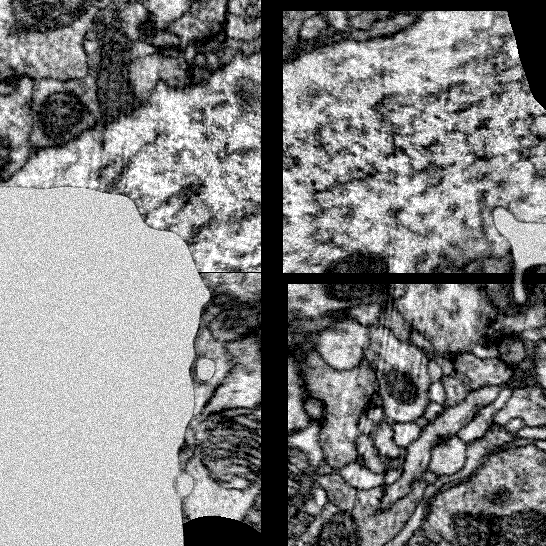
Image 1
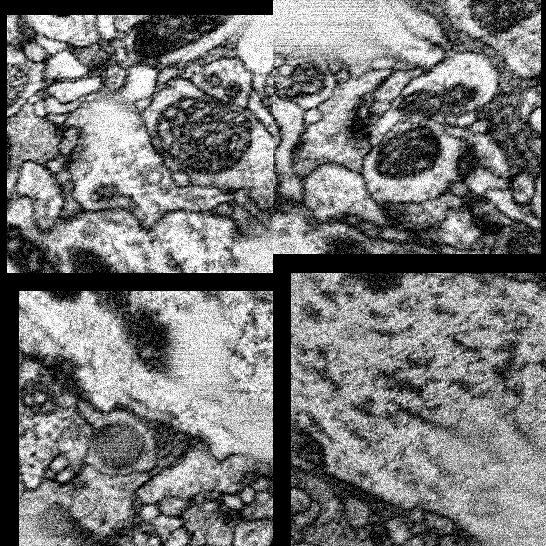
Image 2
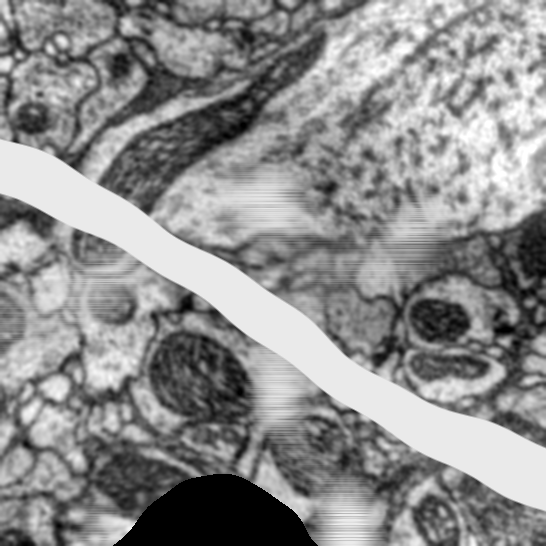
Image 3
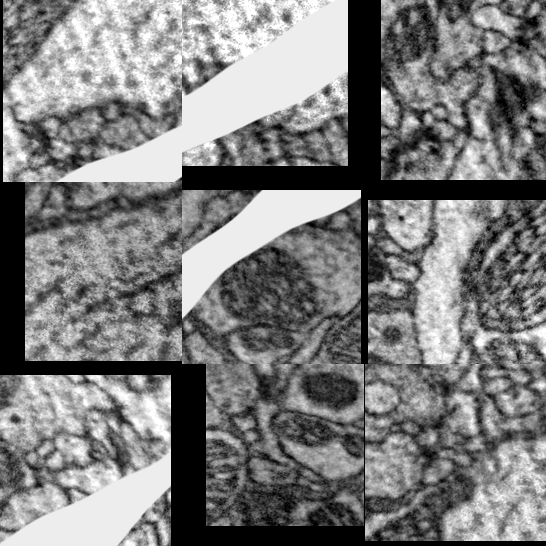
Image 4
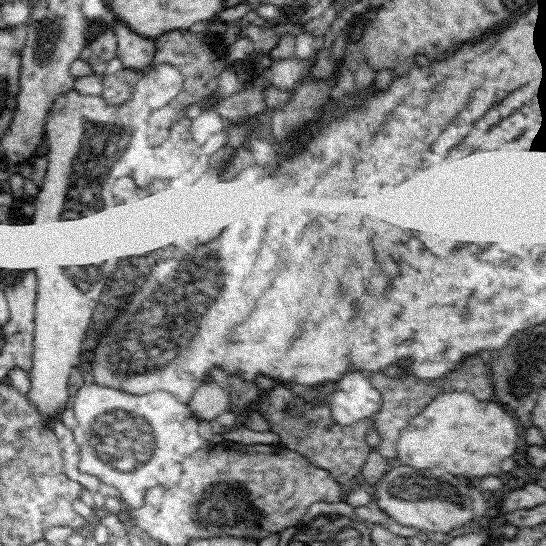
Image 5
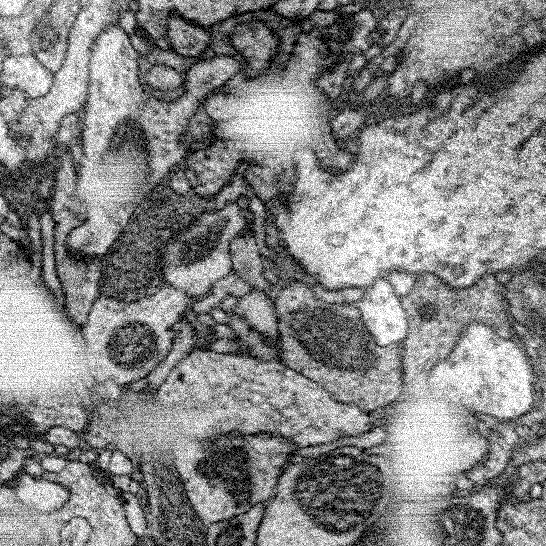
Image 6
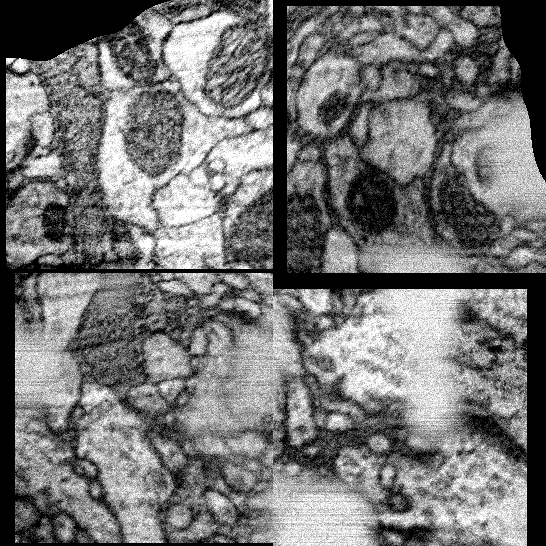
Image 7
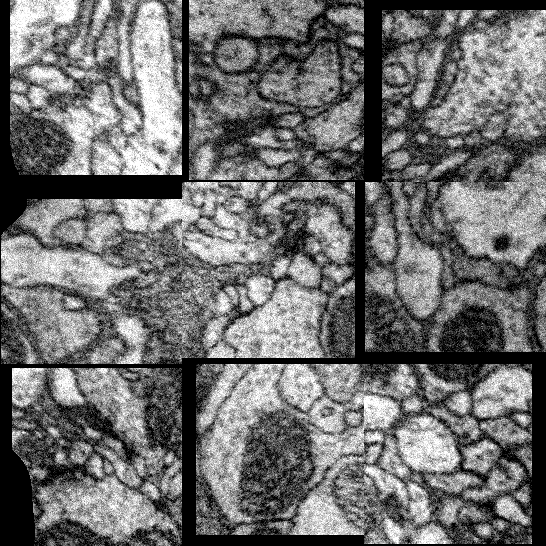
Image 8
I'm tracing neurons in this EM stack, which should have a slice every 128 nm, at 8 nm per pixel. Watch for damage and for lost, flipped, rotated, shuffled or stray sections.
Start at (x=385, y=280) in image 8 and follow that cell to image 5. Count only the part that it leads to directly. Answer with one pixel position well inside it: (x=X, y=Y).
(x=338, y=447)

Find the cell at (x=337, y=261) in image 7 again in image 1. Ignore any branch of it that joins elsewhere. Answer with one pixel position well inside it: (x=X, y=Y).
(x=346, y=345)

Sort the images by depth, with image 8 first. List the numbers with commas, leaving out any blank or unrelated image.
8, 7, 6, 5, 4, 3, 2, 1

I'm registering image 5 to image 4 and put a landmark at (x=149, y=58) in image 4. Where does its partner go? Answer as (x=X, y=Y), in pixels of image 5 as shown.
(x=308, y=350)

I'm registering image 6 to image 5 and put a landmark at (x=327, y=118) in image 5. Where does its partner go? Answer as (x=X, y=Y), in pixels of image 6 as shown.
(x=386, y=97)

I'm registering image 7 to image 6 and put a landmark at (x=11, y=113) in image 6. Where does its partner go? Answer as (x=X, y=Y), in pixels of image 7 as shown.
(x=25, y=496)

